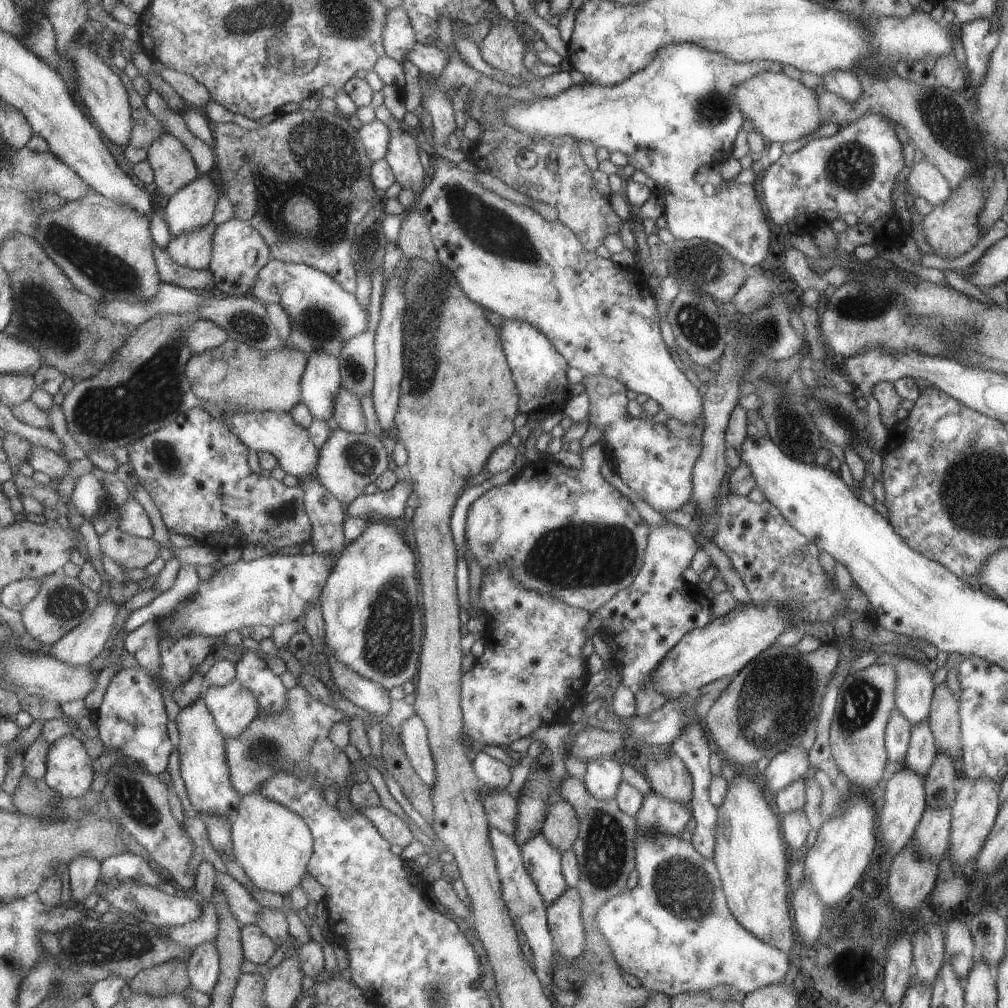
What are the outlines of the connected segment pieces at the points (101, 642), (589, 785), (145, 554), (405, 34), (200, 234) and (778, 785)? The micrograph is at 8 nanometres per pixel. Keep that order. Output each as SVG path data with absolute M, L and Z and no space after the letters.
M112 599L99 601L95 612L87 617L77 628L68 632L64 637L61 637L59 642L53 645L51 650L52 655L72 664L73 666L86 665L93 663L94 660L105 650L115 626L117 626L117 618L119 618L119 604L113 602Z
M601 756L586 764L581 781L586 791L596 799L613 799L621 784L621 767L612 757Z
M117 527L99 536L104 554L125 569L145 569L161 556L161 546L155 540L127 534Z
M402 8L386 10L380 35L384 54L401 64L405 53L416 43L409 17Z
M213 220L204 227L172 237L167 245L175 262L195 270L209 269L218 225Z
M800 745L781 750L775 756L769 757L763 771L764 782L768 787L765 792L774 794L792 780L810 773L808 750Z

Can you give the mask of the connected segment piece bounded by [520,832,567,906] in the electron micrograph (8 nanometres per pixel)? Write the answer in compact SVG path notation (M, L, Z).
M539 832L520 848L520 853L523 868L547 906L567 886L562 875L560 852Z

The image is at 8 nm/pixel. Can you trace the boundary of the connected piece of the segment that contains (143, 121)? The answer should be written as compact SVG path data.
M120 70L117 76L123 80L125 88L128 88L131 94L132 119L136 122L131 145L148 151L168 130L164 122L147 106L146 100L135 90L134 84L124 71Z

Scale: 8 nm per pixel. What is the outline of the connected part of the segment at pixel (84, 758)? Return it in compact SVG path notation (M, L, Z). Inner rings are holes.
M67 735L56 740L50 747L48 765L45 782L61 796L79 798L91 791L93 759L79 738Z

